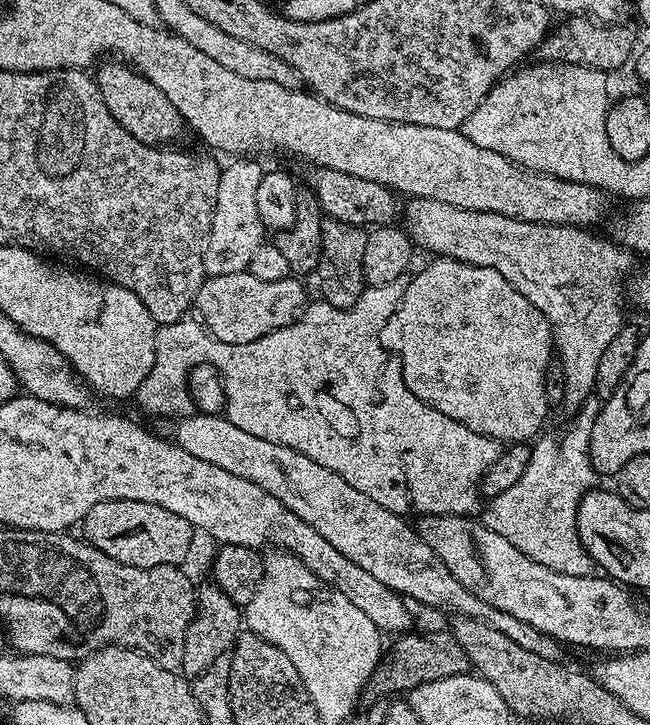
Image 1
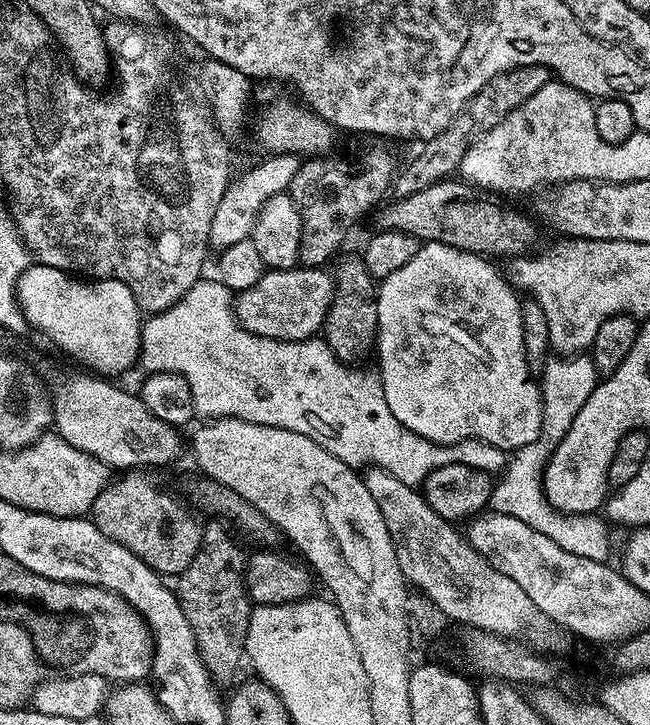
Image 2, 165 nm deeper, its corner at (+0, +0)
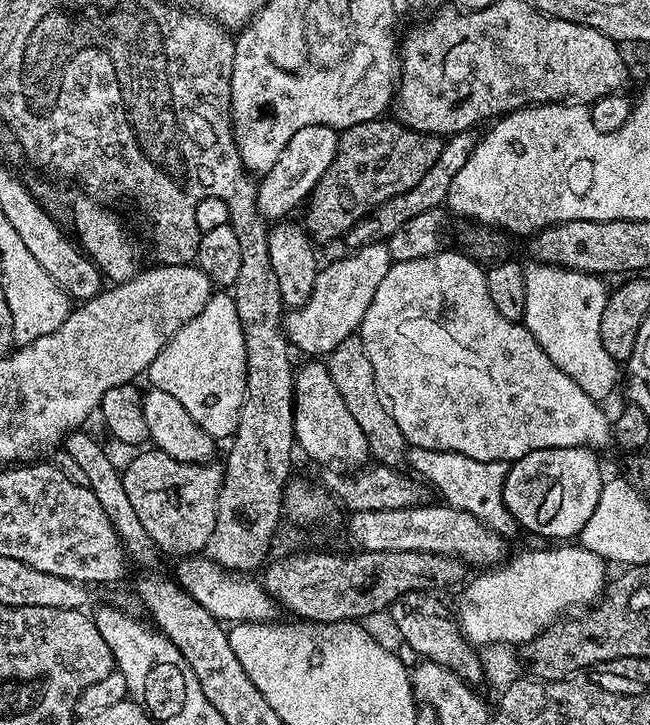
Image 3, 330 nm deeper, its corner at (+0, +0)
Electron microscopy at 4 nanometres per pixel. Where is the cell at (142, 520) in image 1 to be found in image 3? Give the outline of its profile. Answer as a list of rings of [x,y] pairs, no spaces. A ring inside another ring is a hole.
[[[159,450],[151,451],[138,453],[122,468],[126,495],[130,497],[130,506],[134,506],[134,514],[138,514],[142,526],[146,526],[146,534],[150,534],[153,545],[159,551],[161,548],[164,552],[173,552],[176,558],[203,553],[210,542],[210,534],[214,534],[218,494],[222,490],[225,469],[216,465],[216,462],[191,464],[180,462],[178,458],[170,458],[170,454]]]

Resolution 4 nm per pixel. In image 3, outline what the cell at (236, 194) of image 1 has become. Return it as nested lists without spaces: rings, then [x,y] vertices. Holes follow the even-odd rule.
[[[315,124],[314,126],[302,126],[290,142],[278,154],[274,166],[268,172],[259,177],[260,189],[255,189],[256,204],[260,208],[265,220],[280,222],[288,216],[296,207],[303,205],[311,196],[314,186],[319,184],[322,174],[326,174],[328,167],[336,157],[336,145],[338,143],[337,129],[330,126]]]

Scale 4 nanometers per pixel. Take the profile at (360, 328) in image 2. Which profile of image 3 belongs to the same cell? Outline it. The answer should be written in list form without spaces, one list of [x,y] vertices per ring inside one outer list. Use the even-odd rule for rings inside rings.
[[[359,335],[346,338],[346,342],[329,352],[326,363],[328,373],[334,378],[334,384],[342,394],[342,402],[346,402],[346,410],[354,414],[354,422],[358,422],[358,426],[362,426],[362,434],[366,434],[371,459],[389,466],[403,465],[406,460],[404,435],[402,430],[398,430],[398,422],[394,422],[392,413],[389,412],[387,403],[374,382],[374,366],[370,366],[370,358]]]

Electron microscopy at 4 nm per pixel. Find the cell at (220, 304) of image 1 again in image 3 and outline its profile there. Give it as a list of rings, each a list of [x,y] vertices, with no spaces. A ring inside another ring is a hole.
[[[387,243],[367,244],[349,251],[341,260],[325,263],[316,273],[314,290],[300,308],[293,308],[284,317],[284,332],[289,345],[297,353],[309,352],[312,358],[327,357],[346,338],[357,335],[366,310],[370,310],[372,291],[386,278],[394,261]]]

